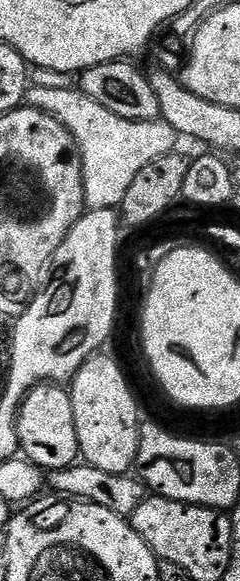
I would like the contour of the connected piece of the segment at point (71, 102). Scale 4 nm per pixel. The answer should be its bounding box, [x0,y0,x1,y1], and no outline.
[25,87,179,211]

